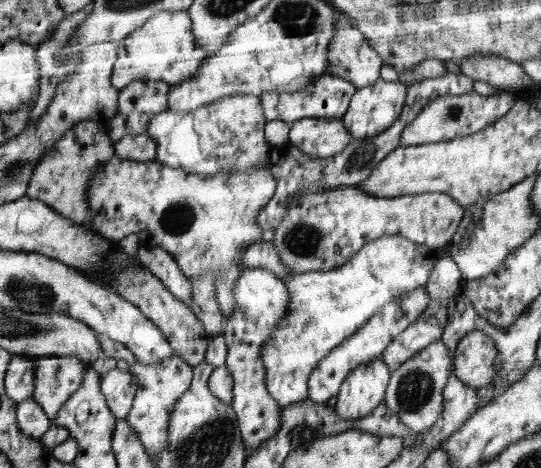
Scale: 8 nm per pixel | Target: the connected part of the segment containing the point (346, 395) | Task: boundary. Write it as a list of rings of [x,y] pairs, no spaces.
[[[376,358],[366,366],[357,367],[343,382],[342,389],[334,398],[335,411],[338,411],[339,417],[344,419],[356,420],[362,419],[371,414],[380,402],[386,397],[387,387],[391,379],[391,370],[383,359]]]

